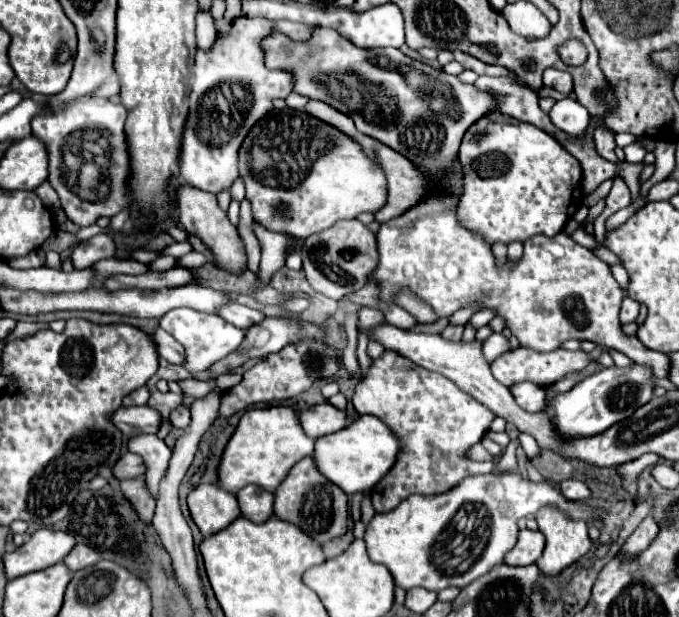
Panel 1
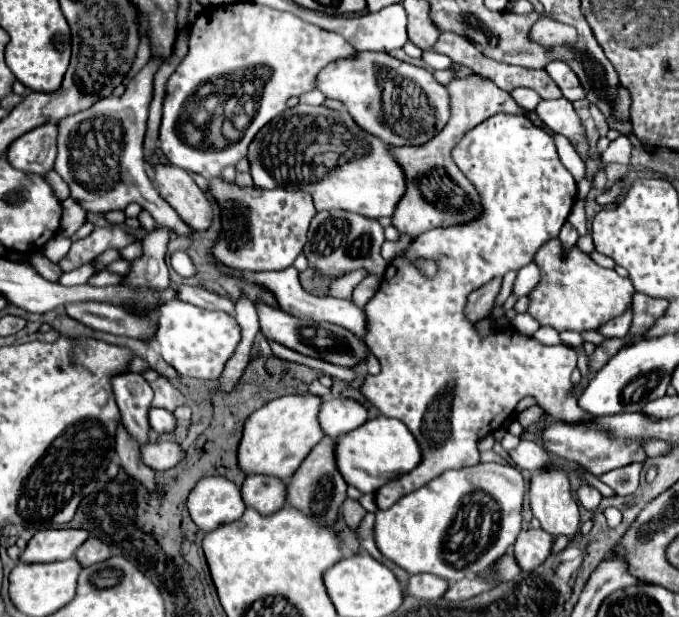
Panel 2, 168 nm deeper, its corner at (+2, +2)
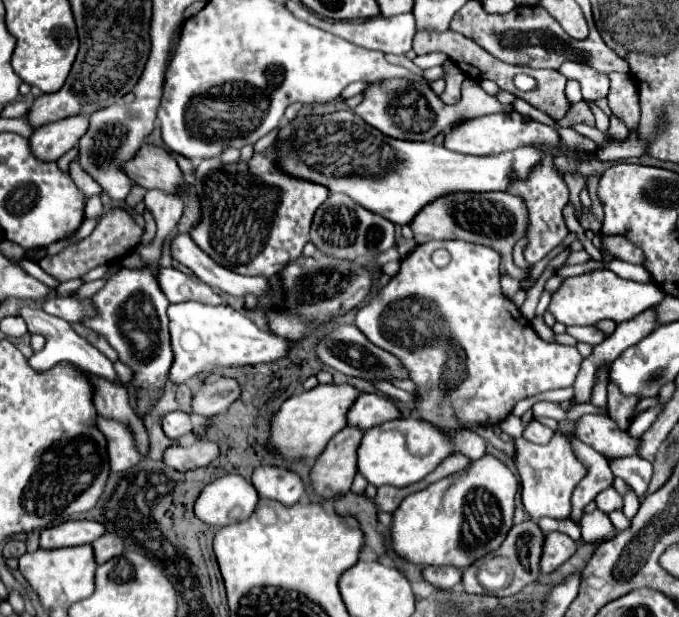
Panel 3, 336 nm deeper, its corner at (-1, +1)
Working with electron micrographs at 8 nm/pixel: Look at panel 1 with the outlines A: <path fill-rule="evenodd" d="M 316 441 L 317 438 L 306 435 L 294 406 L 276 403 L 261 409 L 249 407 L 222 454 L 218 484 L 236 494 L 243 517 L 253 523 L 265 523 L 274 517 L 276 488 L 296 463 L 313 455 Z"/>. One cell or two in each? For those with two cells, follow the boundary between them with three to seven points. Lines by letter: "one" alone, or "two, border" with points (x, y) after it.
A: two, border (274, 492), (251, 483), (243, 486), (236, 494)

